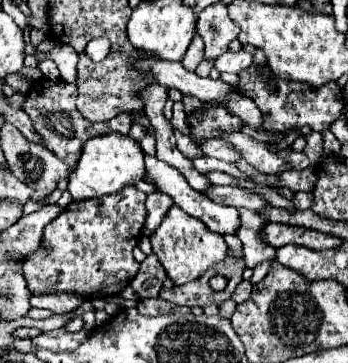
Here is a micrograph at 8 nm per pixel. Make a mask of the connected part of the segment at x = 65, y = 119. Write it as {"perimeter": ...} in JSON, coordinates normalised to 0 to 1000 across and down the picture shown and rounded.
{"perimeter":[[[109,218],[86,240],[75,278],[63,284],[63,300],[86,317],[92,350],[103,366],[121,377],[126,405],[149,416],[161,433],[172,433],[184,449],[195,449],[207,466],[218,460],[224,421],[236,421],[236,394],[276,372],[305,372],[316,361],[339,361],[345,372],[368,372],[374,344],[379,344],[379,317],[374,311],[345,311],[310,339],[264,339],[236,322],[236,311],[218,300],[218,234],[190,229],[178,218],[144,223],[144,218]]]}

